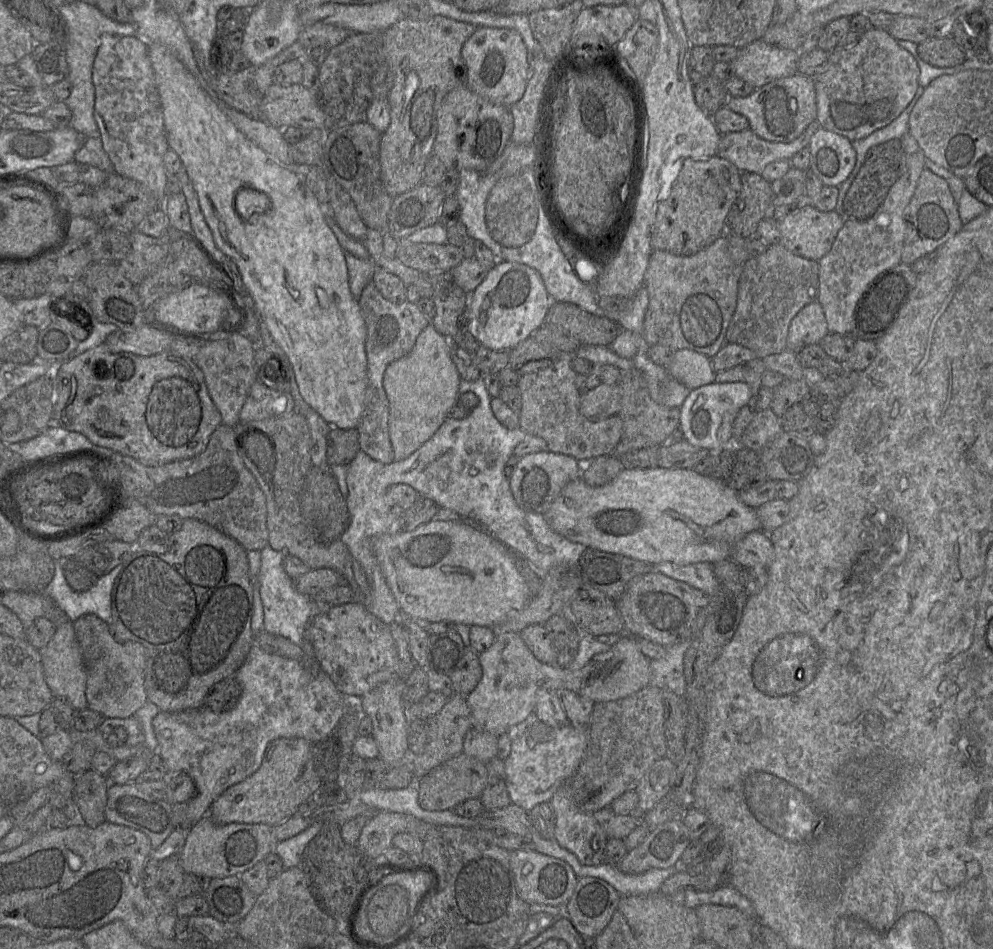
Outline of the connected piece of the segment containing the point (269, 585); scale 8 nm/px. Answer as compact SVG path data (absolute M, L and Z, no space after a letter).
M270 545L261 550L261 566L256 576L264 612L264 630L270 634L283 636L301 647L305 640L305 629L313 615L313 603L309 596L299 592L294 581L283 567L285 554Z

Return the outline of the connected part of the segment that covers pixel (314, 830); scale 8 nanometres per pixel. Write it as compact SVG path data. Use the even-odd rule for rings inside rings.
M314 822L299 834L276 842L273 852L281 858L284 869L300 866L306 846L320 832L322 826L322 822Z

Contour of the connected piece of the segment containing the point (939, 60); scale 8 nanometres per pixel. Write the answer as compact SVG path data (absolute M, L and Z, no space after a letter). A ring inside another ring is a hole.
M930 37L917 44L917 52L923 61L939 68L957 66L968 59L965 50L951 37Z

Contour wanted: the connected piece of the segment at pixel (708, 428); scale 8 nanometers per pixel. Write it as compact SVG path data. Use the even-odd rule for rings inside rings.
M711 383L691 390L680 409L679 433L693 446L718 453L733 446L733 425L739 410L751 397L745 383Z

